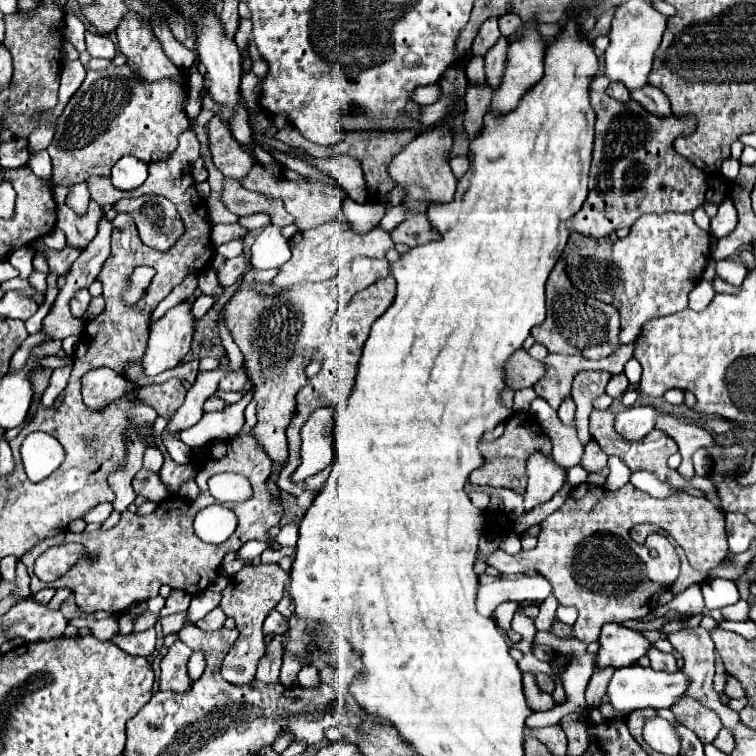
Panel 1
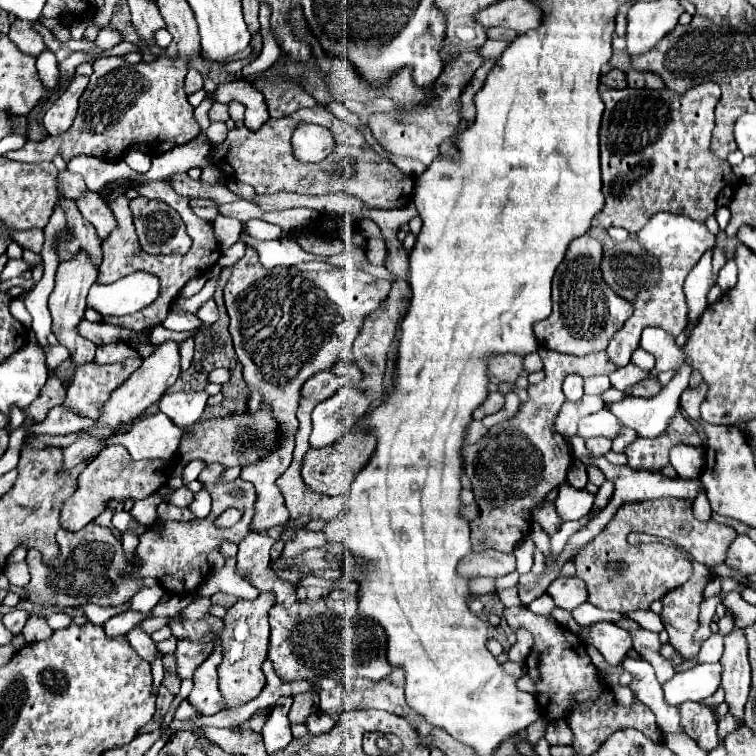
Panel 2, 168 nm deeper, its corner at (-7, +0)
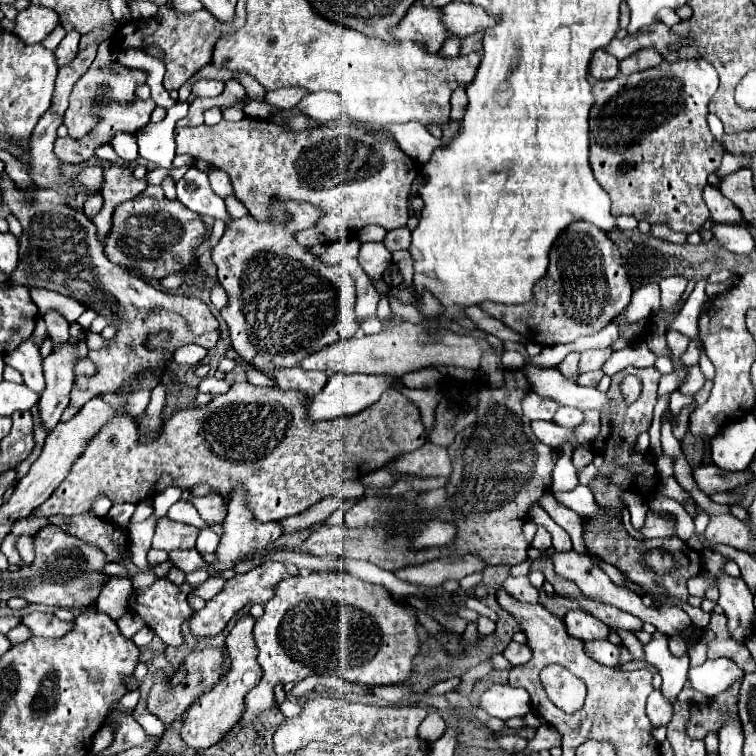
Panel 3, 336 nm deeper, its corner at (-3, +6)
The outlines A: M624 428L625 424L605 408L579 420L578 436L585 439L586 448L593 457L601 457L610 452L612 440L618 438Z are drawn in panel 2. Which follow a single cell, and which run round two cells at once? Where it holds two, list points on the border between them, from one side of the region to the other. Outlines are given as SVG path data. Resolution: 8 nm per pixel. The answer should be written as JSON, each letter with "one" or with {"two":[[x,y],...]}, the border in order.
{"A":{"two":[[585,439],[602,436],[611,441]]}}

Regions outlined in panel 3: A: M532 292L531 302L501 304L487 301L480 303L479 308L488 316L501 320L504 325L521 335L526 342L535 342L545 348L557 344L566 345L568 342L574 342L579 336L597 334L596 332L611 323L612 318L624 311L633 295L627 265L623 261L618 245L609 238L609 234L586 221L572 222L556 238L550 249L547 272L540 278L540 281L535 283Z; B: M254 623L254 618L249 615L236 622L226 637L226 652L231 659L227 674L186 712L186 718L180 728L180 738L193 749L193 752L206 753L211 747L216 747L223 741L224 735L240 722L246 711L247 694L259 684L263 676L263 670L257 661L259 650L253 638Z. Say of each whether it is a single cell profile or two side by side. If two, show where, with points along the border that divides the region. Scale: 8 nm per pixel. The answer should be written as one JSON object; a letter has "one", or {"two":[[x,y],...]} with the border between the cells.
{"A":"one","B":"one"}

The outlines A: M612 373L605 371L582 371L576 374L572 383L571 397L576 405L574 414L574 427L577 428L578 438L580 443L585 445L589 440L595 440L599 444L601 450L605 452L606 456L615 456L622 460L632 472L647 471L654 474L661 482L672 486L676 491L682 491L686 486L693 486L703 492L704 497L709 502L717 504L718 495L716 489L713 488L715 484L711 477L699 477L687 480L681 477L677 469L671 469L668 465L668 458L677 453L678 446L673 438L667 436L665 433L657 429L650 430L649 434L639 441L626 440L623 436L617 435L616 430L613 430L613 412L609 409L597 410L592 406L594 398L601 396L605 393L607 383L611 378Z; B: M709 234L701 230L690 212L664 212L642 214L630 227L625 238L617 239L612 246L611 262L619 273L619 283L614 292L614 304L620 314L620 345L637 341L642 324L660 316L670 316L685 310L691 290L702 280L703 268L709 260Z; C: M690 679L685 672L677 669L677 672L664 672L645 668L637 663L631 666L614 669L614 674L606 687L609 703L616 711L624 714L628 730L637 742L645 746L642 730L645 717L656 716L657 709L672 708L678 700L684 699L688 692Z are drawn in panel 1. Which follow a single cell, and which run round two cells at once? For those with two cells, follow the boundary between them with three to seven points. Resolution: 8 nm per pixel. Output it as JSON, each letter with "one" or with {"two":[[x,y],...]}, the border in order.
{"A":{"two":[[594,409],[589,414],[589,433],[592,438]]},"B":"one","C":{"two":[[655,710],[651,707],[637,708],[624,716]]}}

